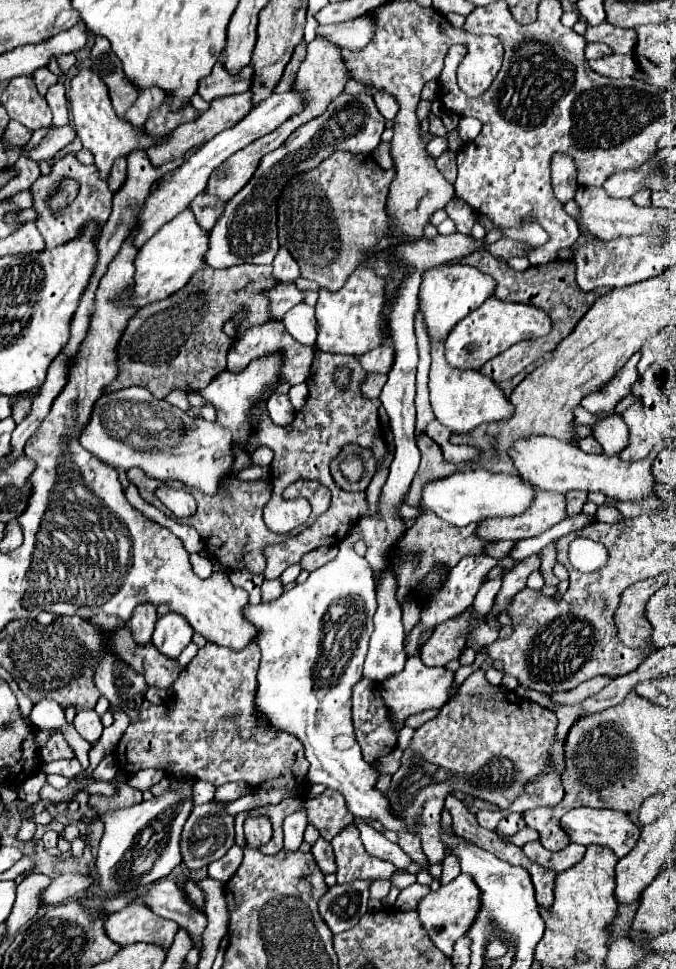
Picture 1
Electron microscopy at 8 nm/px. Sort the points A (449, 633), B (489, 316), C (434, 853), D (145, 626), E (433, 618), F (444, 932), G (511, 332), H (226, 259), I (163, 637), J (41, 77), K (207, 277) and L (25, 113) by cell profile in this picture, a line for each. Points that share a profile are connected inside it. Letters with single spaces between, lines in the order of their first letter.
A
B G
C
D
E
F
H
I
J
K
L

